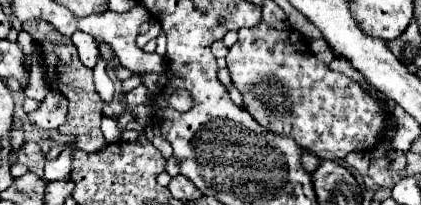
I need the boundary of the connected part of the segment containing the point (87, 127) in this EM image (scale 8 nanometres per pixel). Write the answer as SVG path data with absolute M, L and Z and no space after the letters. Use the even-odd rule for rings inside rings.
M27 20L27 22L23 22L21 28L27 30L35 38L35 42L41 44L41 52L45 56L45 72L47 72L49 88L63 92L69 100L67 120L63 126L59 126L61 134L71 134L75 138L77 148L87 152L87 154L105 148L107 142L105 142L101 128L99 128L103 104L101 104L101 98L93 86L93 72L81 64L81 60L77 56L77 48L71 42L71 38L63 36L53 24L45 22L45 20Z

